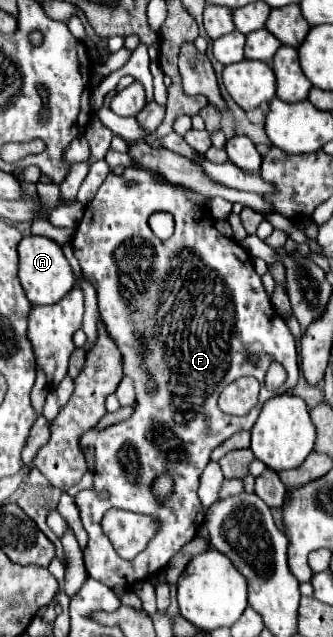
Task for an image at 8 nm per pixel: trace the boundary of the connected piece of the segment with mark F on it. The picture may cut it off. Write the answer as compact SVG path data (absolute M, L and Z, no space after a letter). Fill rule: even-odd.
M125 169L123 175L109 173L103 185L99 187L97 195L87 203L85 215L75 229L75 237L71 245L83 273L89 277L89 281L97 289L99 313L107 325L109 335L121 349L123 371L127 377L135 381L135 391L137 391L135 413L129 421L121 421L103 431L87 431L81 437L83 449L89 445L95 447L95 485L93 485L93 491L81 491L75 497L81 511L83 527L89 533L89 545L83 551L89 577L101 581L109 589L113 587L127 589L137 581L143 581L159 573L161 569L165 569L169 559L187 541L191 541L197 535L204 520L204 515L201 514L203 505L197 497L199 477L205 465L209 463L211 451L217 445L221 445L233 433L249 431L253 427L251 451L255 453L255 457L263 461L267 467L275 471L283 471L283 469L299 467L307 459L307 455L315 447L317 433L305 401L297 395L285 393L293 389L299 379L295 339L287 323L275 313L269 301L269 295L261 283L261 277L253 269L251 255L237 241L223 237L215 229L213 217L209 215L209 211L205 207L199 207L197 201L185 195L185 191L173 187L171 183L157 181L151 169L139 169L139 171ZM131 179L137 181L135 187L125 185ZM159 209L175 213L175 233L169 241L157 239L147 223L149 215ZM159 293L163 293L163 313L167 313L165 317L161 317ZM251 357L257 357L257 361L253 363ZM271 361L277 361L283 367L287 367L287 381L279 387L279 391L267 391L263 385L263 377ZM239 377L255 377L261 383L259 403L255 405L255 417L253 417L253 409L249 415L243 415L243 417L227 415L221 409L217 409L217 397L223 391L223 387L237 381ZM177 383L179 383L179 393L177 393L177 409L175 409L173 387ZM161 473L169 473L175 479L175 491L165 505L163 503L159 505L151 493L151 483ZM101 489L109 493L105 501L97 497ZM111 507L119 507L133 513L147 513L149 517L155 517L155 521L159 521L159 533L155 533L155 537L147 543L147 549L131 561L121 559L115 553L111 541L103 535L101 517Z

